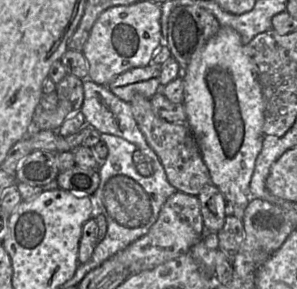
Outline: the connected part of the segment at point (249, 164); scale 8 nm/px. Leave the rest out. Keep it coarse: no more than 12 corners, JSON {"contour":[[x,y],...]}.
{"contour":[[228,26],[181,71],[212,184],[242,220],[264,137],[256,67]]}

